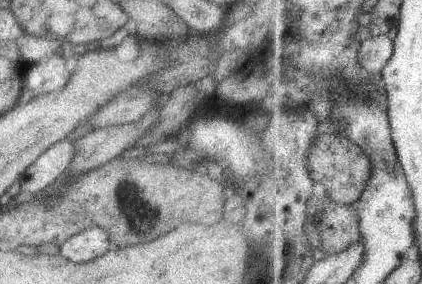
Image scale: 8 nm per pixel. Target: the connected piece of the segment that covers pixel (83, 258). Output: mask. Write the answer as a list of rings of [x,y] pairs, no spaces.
[[[90,227],[69,236],[59,247],[61,257],[76,264],[85,263],[103,255],[109,249],[109,237],[105,229]]]

